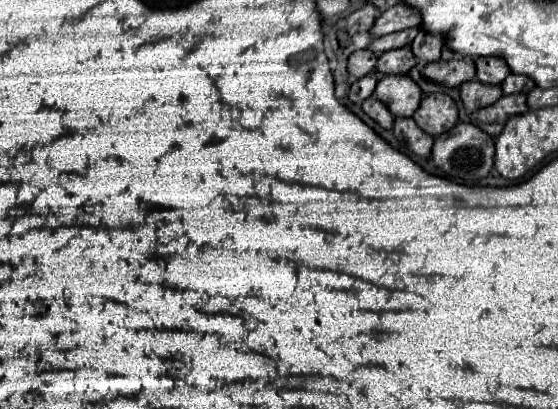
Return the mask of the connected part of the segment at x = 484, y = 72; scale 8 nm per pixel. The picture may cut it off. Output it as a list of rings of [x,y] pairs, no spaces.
[[[487,57],[487,59],[475,59],[477,65],[477,79],[481,83],[493,83],[493,85],[501,85],[503,79],[511,73],[507,63],[503,63],[503,59],[499,57]]]

